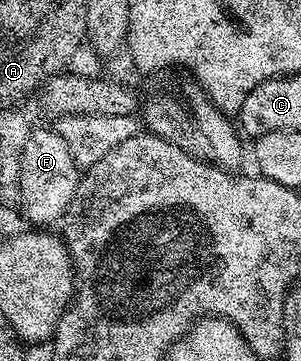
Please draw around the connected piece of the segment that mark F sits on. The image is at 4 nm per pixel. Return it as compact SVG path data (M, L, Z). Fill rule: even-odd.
M31 127L28 146L24 146L20 162L20 211L25 219L34 226L48 226L44 224L54 224L57 220L58 223L65 221L76 199L79 179L80 169L64 138L53 127Z

